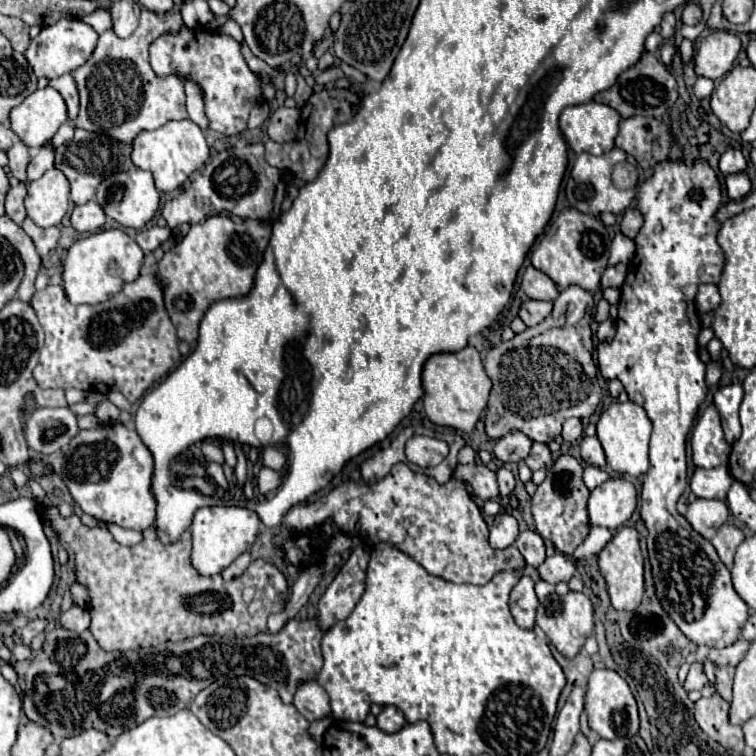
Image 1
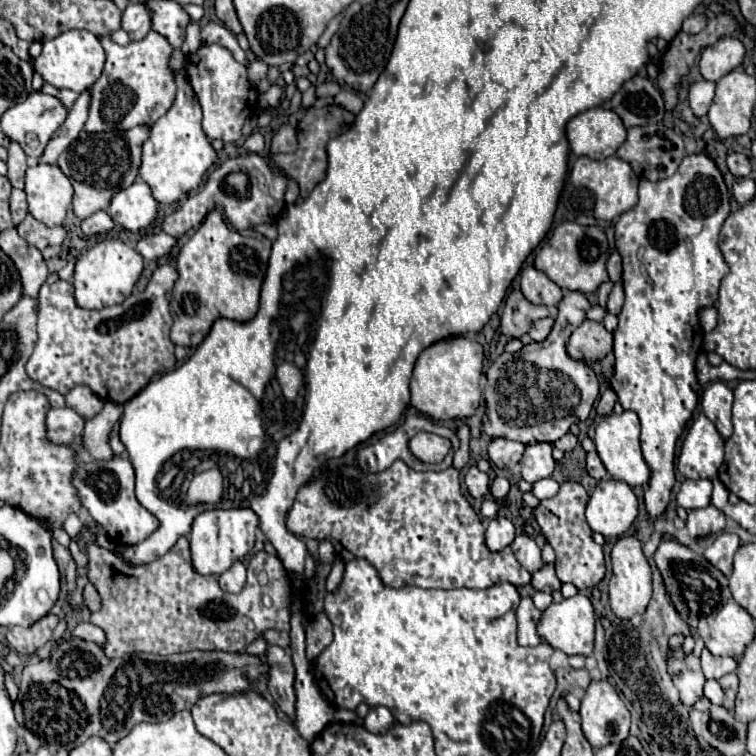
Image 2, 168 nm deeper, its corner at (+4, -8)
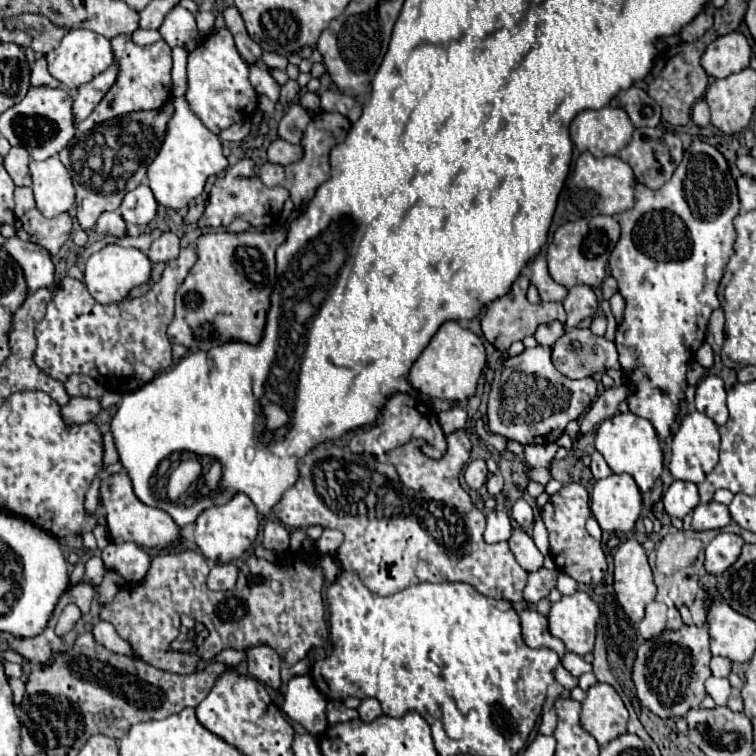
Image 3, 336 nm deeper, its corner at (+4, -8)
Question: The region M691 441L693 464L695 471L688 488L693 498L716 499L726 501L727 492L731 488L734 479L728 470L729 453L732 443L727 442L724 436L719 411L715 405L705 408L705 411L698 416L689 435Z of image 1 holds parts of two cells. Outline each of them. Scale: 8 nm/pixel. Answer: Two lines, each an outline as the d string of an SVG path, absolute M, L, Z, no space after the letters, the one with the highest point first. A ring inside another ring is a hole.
M715 405L707 406L698 416L689 437L695 467L710 469L728 465L732 443L725 439L719 411Z
M728 465L715 468L695 468L694 474L688 481L688 488L693 498L716 499L726 501L727 492L734 479Z

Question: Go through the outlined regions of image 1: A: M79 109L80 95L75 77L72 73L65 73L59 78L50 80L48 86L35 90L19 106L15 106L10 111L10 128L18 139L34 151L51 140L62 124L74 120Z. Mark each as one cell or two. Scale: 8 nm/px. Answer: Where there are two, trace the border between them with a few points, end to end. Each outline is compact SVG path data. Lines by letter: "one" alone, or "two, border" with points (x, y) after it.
A: two, border (48, 86), (50, 85), (61, 96), (66, 105), (67, 118), (69, 120)

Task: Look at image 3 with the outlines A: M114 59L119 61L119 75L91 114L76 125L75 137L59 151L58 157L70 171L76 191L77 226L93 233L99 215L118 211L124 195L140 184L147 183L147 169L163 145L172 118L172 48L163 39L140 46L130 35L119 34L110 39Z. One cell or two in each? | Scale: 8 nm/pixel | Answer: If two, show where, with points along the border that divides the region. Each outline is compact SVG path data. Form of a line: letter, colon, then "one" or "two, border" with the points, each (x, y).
A: two, border (172, 98), (155, 109), (133, 110), (97, 123), (87, 130), (81, 131), (76, 129)

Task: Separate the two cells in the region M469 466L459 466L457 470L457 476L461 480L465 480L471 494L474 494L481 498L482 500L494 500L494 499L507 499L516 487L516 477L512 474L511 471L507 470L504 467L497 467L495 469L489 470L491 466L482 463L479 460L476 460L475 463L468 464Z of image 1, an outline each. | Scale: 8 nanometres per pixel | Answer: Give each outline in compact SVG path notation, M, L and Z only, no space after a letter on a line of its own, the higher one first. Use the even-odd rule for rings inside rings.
M476 460L469 466L459 466L457 476L465 480L471 494L474 494L482 500L499 499L499 488L497 485L496 471L491 466Z
M504 467L495 468L497 485L499 488L499 495L501 499L507 499L516 487L516 477L511 471Z

